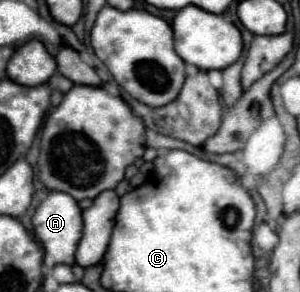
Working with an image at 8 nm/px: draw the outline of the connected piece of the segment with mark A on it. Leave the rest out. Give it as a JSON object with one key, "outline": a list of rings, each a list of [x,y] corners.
{"outline":[[[49,192],[49,196],[37,206],[31,222],[35,232],[33,238],[43,248],[43,264],[47,268],[57,266],[59,262],[73,262],[77,240],[81,238],[81,210],[71,196],[65,196],[65,192]]]}

